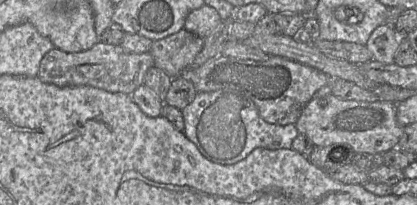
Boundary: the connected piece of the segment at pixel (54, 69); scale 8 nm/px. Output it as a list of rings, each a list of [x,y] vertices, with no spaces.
[[[100,41],[91,49],[78,53],[66,53],[58,48],[51,49],[43,57],[37,77],[42,82],[58,87],[91,86],[112,93],[132,95],[144,84],[146,72],[153,66],[154,59],[150,52],[126,53],[120,45],[113,46]]]

